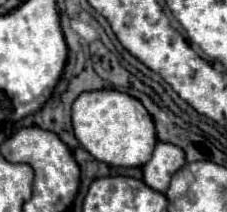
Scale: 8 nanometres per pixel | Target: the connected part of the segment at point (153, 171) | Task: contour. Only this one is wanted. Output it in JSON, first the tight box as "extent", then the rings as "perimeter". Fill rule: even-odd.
{"extent":[144,143,186,193],"perimeter":[[[156,143],[152,159],[144,165],[144,183],[164,193],[178,167],[186,163],[186,153],[172,143]]]}

